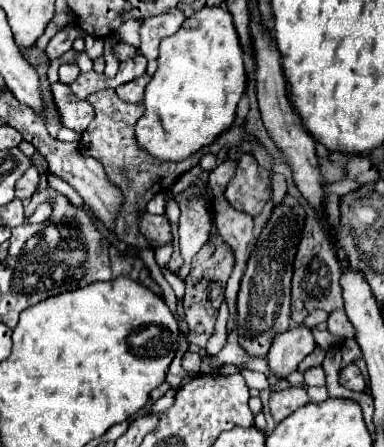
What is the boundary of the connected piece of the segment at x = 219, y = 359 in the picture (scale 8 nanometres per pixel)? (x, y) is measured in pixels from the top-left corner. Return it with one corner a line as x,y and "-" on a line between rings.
230,338
228,344
226,344
216,356
212,356
212,363
201,363
200,372
202,374
215,374
215,368
222,366
222,364
234,364
234,366
242,366
242,368
256,370
256,372
264,372
264,374
268,376
268,382
270,382
272,386
284,380
284,378
276,376
276,374
270,370
266,356
262,356
262,358
258,358
258,360
252,358
250,354
246,354
246,350
244,350
242,346
238,346
238,340
236,340
236,338

